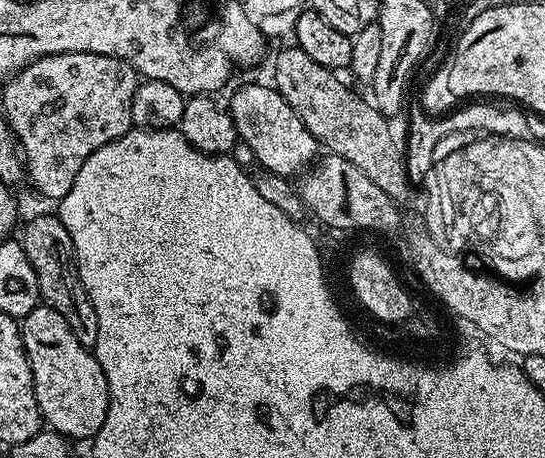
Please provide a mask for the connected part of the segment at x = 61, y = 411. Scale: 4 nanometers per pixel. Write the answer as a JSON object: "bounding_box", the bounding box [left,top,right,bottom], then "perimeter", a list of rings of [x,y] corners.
{"bounding_box":[20,304,110,440],"perimeter":[[[45,304],[32,308],[32,312],[21,319],[20,329],[43,423],[67,440],[95,438],[104,424],[104,416],[108,416],[110,393],[104,368],[100,368],[93,349],[80,344],[80,340],[72,336],[68,320]]]}

